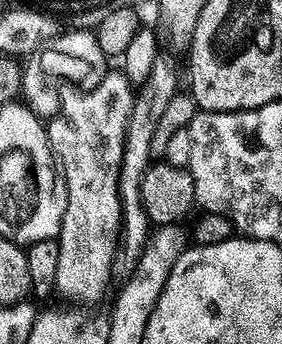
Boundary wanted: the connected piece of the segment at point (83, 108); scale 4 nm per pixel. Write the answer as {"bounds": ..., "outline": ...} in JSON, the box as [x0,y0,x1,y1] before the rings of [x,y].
{"bounds":[46,70,135,306],"outline":[[[111,70],[107,75],[101,78],[101,82],[97,82],[97,86],[80,90],[74,84],[64,83],[59,89],[59,112],[56,116],[50,117],[46,121],[47,137],[51,143],[51,150],[55,154],[55,163],[58,171],[61,173],[63,185],[67,187],[67,205],[65,206],[65,214],[63,221],[59,227],[59,249],[61,255],[57,258],[57,282],[55,283],[55,292],[63,295],[65,299],[72,300],[72,305],[83,306],[79,304],[95,304],[107,292],[107,287],[111,284],[111,271],[115,268],[115,251],[118,250],[119,244],[121,248],[121,229],[123,227],[123,203],[119,197],[119,175],[121,174],[121,154],[125,150],[125,130],[129,126],[129,114],[133,110],[133,102],[135,101],[135,92],[133,86],[128,82],[122,71]]]}

